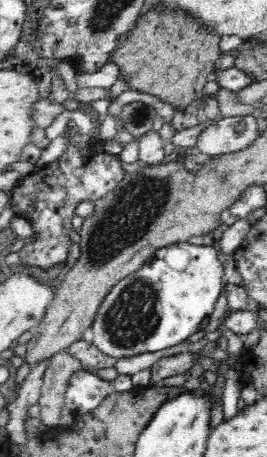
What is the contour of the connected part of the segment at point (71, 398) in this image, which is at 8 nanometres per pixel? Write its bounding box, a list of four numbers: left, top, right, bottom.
[64,369,134,415]

